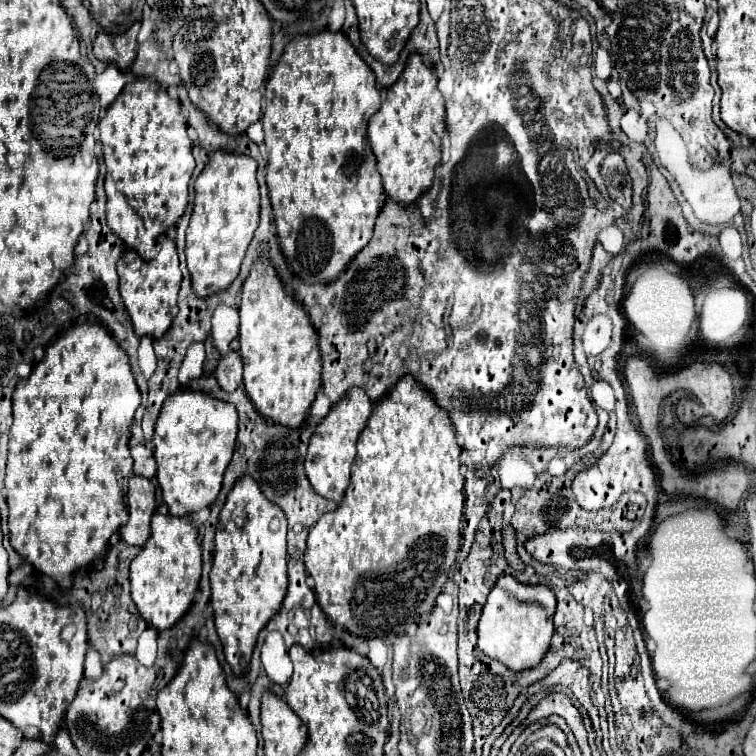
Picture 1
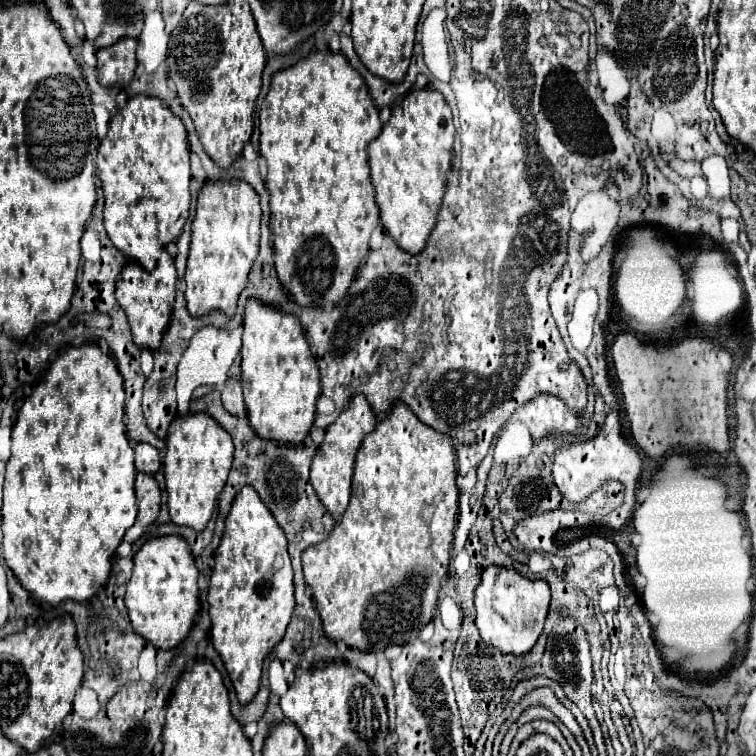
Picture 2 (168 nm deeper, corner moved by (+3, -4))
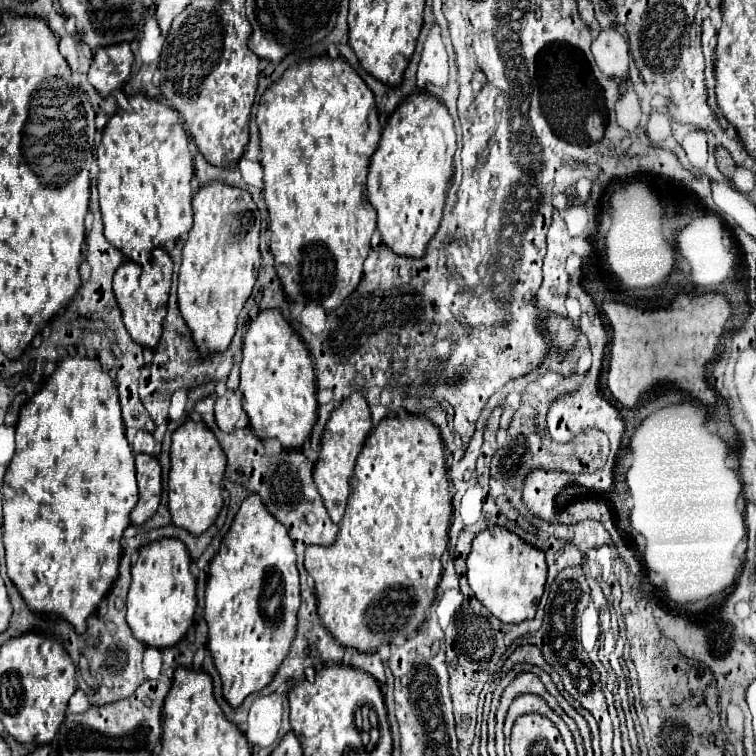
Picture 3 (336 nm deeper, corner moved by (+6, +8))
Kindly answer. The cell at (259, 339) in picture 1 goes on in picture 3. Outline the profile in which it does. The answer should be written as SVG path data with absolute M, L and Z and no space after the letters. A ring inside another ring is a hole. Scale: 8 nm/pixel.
M262 310L256 318L252 318L248 322L248 332L244 336L242 352L244 352L244 358L240 364L238 390L242 392L244 412L248 414L248 422L250 422L252 432L262 440L276 438L282 444L282 448L286 448L286 450L300 448L312 432L312 426L316 422L316 410L318 410L316 374L314 374L314 364L312 364L312 358L308 354L304 340L286 322L286 318L282 316L280 310Z

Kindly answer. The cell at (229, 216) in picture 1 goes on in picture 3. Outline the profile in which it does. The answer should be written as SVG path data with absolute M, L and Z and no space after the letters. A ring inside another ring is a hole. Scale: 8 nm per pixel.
M210 182L204 184L192 198L194 208L194 224L188 232L182 250L182 266L178 274L178 308L188 328L192 330L194 342L202 348L202 352L226 350L234 332L236 318L248 300L260 268L260 252L258 252L258 236L260 236L260 214L250 196L250 192L230 186L226 182Z

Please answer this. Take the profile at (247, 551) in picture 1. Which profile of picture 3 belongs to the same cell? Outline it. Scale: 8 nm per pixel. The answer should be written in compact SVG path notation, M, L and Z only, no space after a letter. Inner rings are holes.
M250 494L210 562L206 584L208 650L214 656L230 706L240 706L248 694L260 692L272 682L294 638L298 606L296 554L286 526L268 512L258 494Z

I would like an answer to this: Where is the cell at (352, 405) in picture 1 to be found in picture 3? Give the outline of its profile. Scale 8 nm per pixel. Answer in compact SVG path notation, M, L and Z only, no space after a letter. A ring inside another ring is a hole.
M354 392L352 396L348 396L346 400L342 400L340 408L336 408L324 428L322 434L322 446L320 446L320 458L314 464L314 484L324 500L324 506L330 514L330 518L338 524L344 516L344 508L346 508L346 500L350 494L350 478L354 472L354 462L356 456L366 440L366 436L372 430L372 416L370 416L370 408L368 402L364 400L364 396L360 392Z

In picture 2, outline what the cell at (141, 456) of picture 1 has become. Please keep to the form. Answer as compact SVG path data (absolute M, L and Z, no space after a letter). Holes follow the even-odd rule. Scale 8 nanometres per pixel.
M135 444L133 446L133 452L135 452L135 468L139 472L145 472L145 474L155 474L161 466L161 454L157 448L153 448L151 444Z

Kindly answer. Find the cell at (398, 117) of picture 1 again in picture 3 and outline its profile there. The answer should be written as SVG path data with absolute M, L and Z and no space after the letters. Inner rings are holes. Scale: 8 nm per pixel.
M418 92L410 94L390 116L382 130L378 150L370 158L368 200L378 212L382 244L400 256L422 258L426 244L436 234L446 188L452 178L452 156L456 150L454 120L440 98Z

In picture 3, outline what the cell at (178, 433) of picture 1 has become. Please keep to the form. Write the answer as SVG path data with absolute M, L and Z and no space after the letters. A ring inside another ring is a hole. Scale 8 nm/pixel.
M186 420L172 434L170 448L170 480L168 480L168 508L172 522L186 528L192 534L202 534L210 528L222 508L222 478L226 468L226 456L216 436L202 424Z

